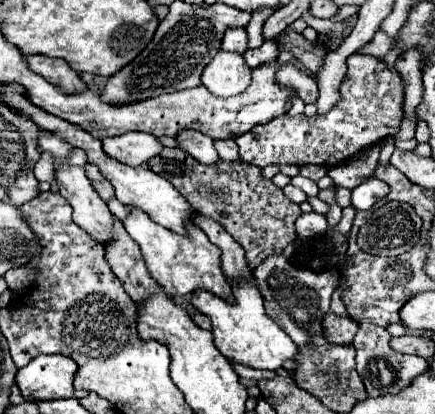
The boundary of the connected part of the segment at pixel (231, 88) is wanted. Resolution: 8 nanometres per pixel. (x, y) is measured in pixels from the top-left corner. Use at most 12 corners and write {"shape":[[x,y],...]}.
{"shape":[[220,50],[202,72],[210,94],[244,92],[252,68],[244,56]]}

